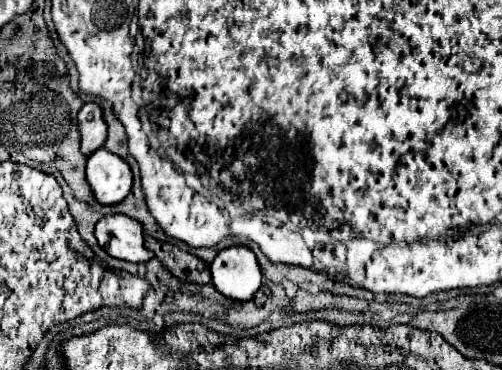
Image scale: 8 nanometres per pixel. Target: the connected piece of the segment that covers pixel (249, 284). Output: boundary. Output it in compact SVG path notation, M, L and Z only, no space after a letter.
M248 246L222 248L210 264L214 288L232 300L250 300L262 284L260 264Z

